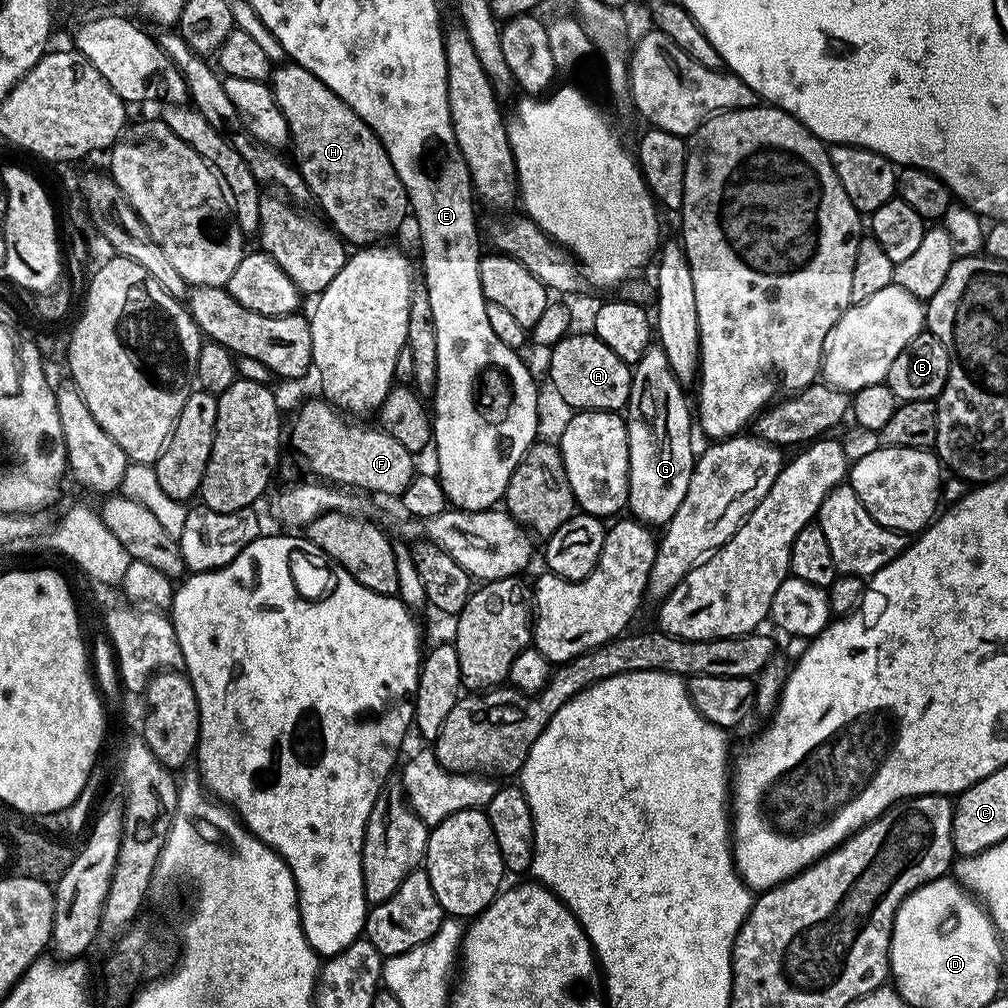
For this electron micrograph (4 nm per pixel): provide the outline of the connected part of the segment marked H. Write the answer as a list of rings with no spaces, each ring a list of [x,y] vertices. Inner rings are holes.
[[[284,62],[273,67],[270,87],[288,123],[294,163],[312,192],[313,201],[317,205],[320,203],[321,210],[328,215],[326,220],[332,231],[349,245],[354,244],[352,246],[375,245],[391,237],[388,235],[399,230],[404,215],[409,215],[408,195],[374,130],[370,130],[370,126],[366,126],[366,122],[362,122],[362,118],[358,118],[358,114],[354,114],[354,110],[346,106],[334,90],[330,90],[330,86],[314,78],[314,74],[302,66]]]

